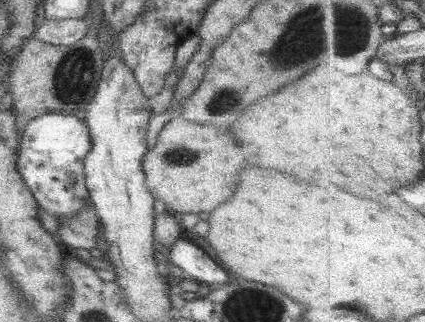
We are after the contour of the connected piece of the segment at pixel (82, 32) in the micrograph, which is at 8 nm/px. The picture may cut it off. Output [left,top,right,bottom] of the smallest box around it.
[33,19,88,46]

